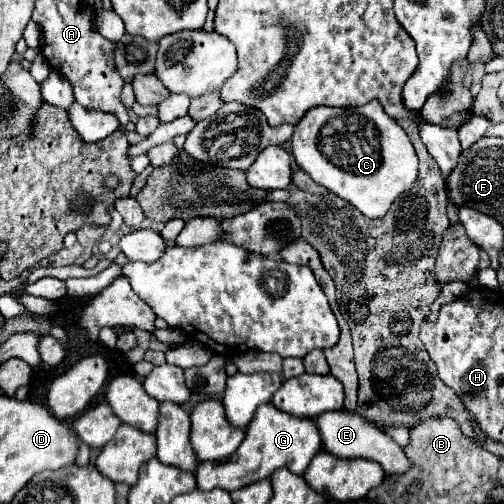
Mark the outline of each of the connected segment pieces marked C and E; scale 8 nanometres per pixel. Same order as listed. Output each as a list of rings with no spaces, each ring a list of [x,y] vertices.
[[[379,100],[357,108],[315,106],[295,126],[293,156],[317,184],[339,198],[359,204],[359,212],[381,218],[393,200],[413,188],[417,180],[417,154],[403,128],[385,114]]]
[[[345,410],[325,412],[315,422],[317,422],[317,428],[321,432],[323,448],[327,452],[333,452],[335,456],[341,456],[341,458],[369,458],[369,460],[381,464],[387,478],[401,476],[413,466],[413,462],[407,460],[403,448],[395,440],[391,440],[381,428],[377,428],[373,422],[365,420],[363,416],[359,416],[355,412],[345,412]]]

